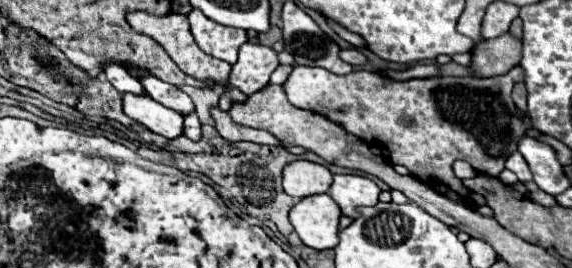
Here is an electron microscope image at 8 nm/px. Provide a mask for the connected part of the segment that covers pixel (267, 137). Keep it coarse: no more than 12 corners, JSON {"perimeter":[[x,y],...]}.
{"perimeter":[[214,108],[218,132],[228,140],[280,144],[272,134],[236,124],[228,112]]}

